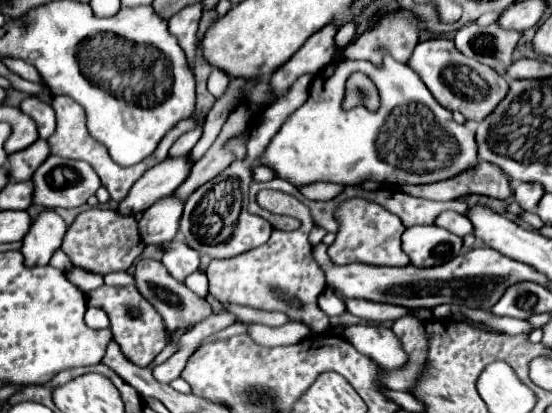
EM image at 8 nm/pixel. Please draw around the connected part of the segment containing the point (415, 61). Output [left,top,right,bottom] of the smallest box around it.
[409,38,509,122]

